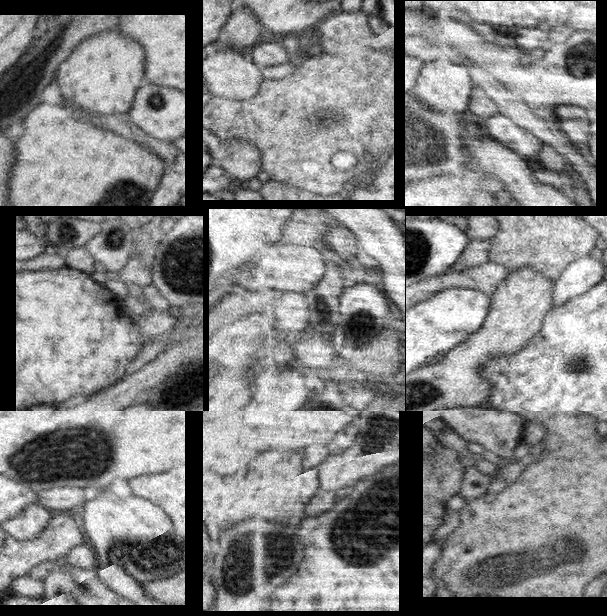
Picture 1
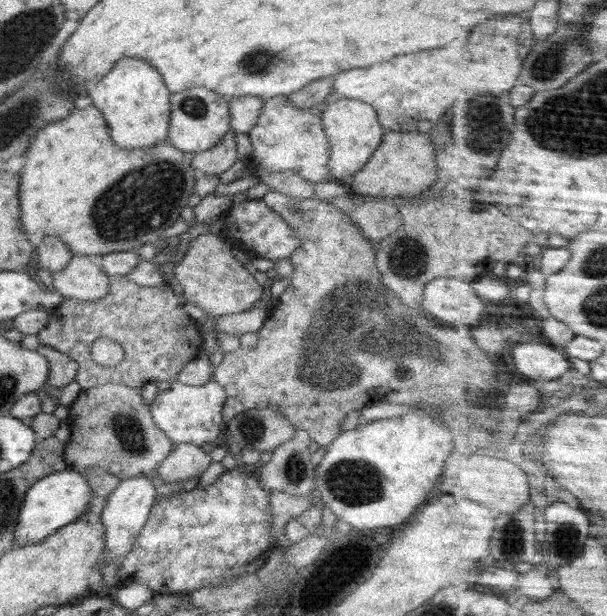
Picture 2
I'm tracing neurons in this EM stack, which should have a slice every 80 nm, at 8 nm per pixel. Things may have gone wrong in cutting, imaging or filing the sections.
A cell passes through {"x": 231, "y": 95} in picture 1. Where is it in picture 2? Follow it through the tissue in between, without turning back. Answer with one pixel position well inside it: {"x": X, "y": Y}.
{"x": 82, "y": 281}

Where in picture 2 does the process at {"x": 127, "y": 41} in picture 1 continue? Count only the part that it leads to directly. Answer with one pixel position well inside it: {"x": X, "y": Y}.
{"x": 136, "y": 104}

